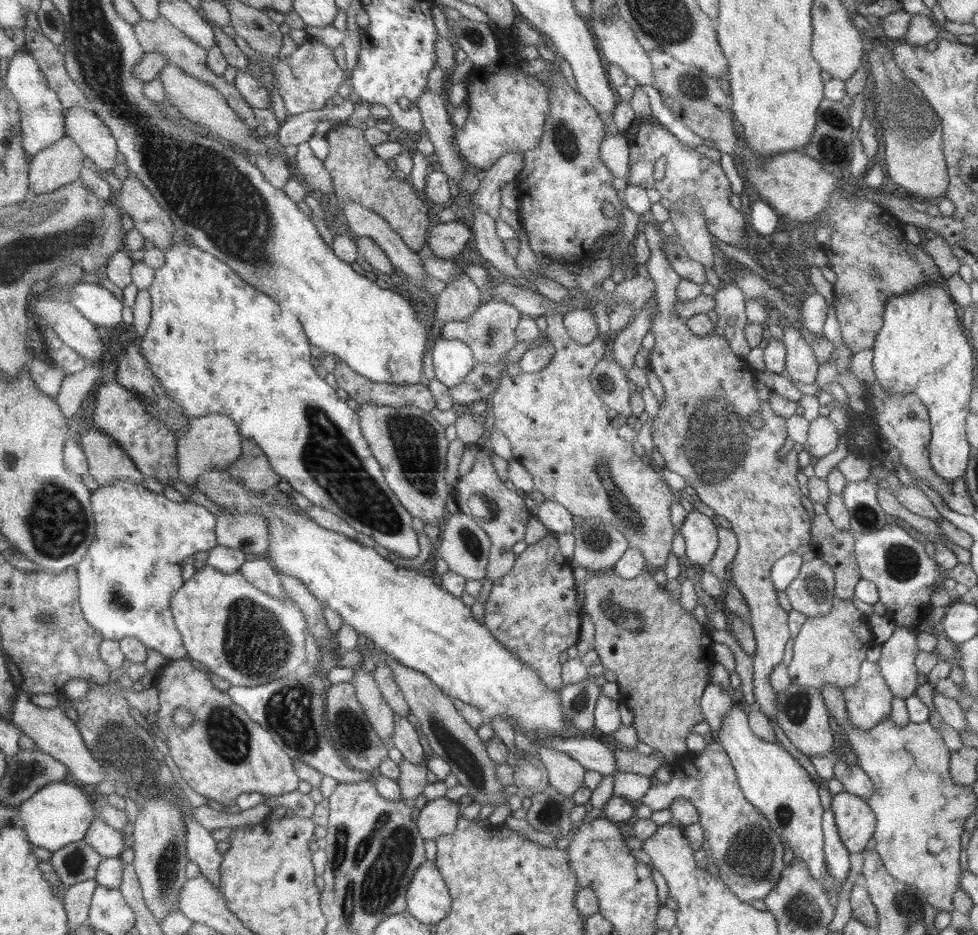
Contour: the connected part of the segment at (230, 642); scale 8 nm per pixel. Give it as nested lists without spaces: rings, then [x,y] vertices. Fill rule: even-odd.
[[[208,564],[195,572],[195,575],[190,580],[185,580],[178,592],[175,592],[170,599],[170,610],[177,626],[178,632],[181,634],[183,645],[187,650],[190,660],[198,660],[202,662],[206,668],[209,668],[212,673],[220,676],[228,681],[231,686],[254,687],[262,684],[268,684],[275,680],[284,678],[290,672],[294,672],[297,668],[306,661],[306,628],[307,622],[305,614],[298,608],[297,602],[292,599],[280,599],[270,596],[256,588],[250,581],[244,578],[244,575],[239,571],[233,573],[223,573]]]

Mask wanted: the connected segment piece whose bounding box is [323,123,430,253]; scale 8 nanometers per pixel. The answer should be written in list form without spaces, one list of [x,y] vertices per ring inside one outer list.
[[[338,123],[324,135],[329,144],[329,153],[326,160],[323,160],[323,165],[331,174],[337,200],[354,200],[380,214],[392,230],[402,237],[406,246],[417,253],[427,244],[426,232],[430,226],[428,206],[423,196],[405,180],[394,175],[384,158],[378,157],[372,145],[364,139],[363,130],[358,126]]]

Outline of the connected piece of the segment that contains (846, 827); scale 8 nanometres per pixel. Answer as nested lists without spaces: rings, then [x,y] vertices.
[[[842,791],[832,795],[831,809],[840,840],[848,852],[862,853],[872,838],[877,818],[865,799]]]

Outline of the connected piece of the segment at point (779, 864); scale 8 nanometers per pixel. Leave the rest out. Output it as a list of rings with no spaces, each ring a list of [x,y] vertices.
[[[717,740],[708,741],[706,748],[695,754],[687,752],[682,760],[668,764],[671,772],[671,780],[662,783],[652,776],[650,788],[642,796],[642,804],[649,806],[653,811],[669,808],[673,800],[678,798],[688,799],[699,812],[697,822],[703,828],[703,838],[706,838],[710,846],[710,855],[713,863],[719,868],[719,877],[724,884],[730,887],[730,891],[744,903],[751,904],[756,900],[764,900],[780,880],[784,868],[782,857],[784,856],[784,844],[779,836],[770,828],[768,819],[745,799],[742,789],[739,787],[737,776],[727,752]]]

